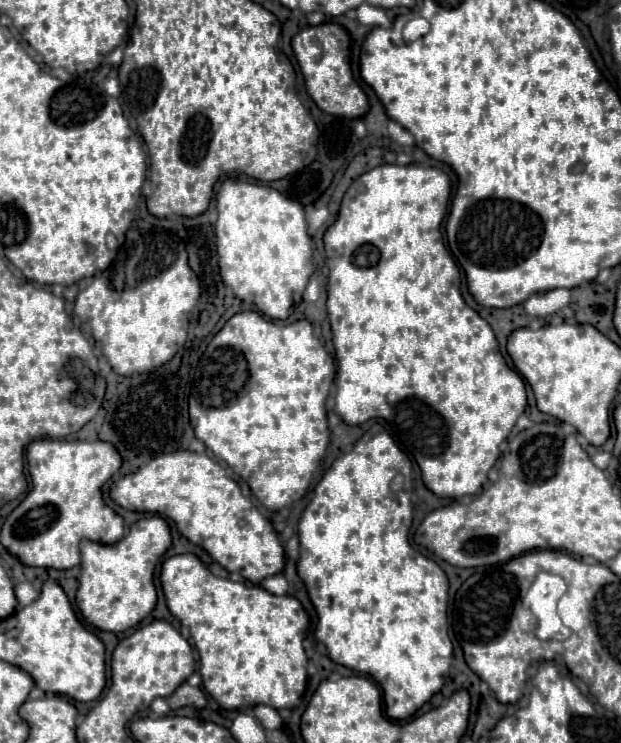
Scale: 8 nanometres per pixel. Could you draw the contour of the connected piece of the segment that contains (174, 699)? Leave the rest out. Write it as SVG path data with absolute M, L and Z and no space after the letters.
M182 683L168 699L166 703L170 705L170 709L180 709L180 707L196 707L202 709L206 705L206 695L200 687L190 687L188 683Z

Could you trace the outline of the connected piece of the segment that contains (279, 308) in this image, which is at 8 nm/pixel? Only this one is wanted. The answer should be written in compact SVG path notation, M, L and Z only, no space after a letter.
M226 179L218 189L216 209L218 219L214 225L214 233L218 249L218 267L224 285L230 287L240 301L252 297L252 303L264 315L272 319L286 319L292 313L294 305L300 301L300 293L304 291L308 277L314 271L314 265L310 261L312 239L306 233L306 217L302 205L264 183Z

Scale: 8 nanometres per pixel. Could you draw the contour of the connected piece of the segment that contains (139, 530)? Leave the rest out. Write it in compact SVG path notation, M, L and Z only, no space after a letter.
M154 515L134 523L126 537L112 545L102 545L84 539L80 545L82 553L82 575L76 591L76 603L82 617L96 629L122 633L150 615L156 605L154 567L162 553L170 547L168 523Z

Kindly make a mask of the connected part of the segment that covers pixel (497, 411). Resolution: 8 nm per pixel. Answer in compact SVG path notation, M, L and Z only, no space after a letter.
M414 163L380 165L380 167L360 175L348 187L348 191L342 197L336 221L324 233L324 249L326 249L326 265L330 269L326 309L328 309L332 341L334 341L334 349L336 349L336 357L338 357L334 413L338 413L344 419L344 423L348 423L348 425L360 425L374 417L386 419L394 429L394 437L396 437L400 449L416 459L416 463L422 471L424 485L438 497L458 499L458 497L474 495L476 491L480 491L482 483L488 477L488 471L492 469L492 465L496 463L496 459L500 455L500 451L498 451L500 443L508 437L516 419L524 413L526 387L524 387L522 377L504 363L490 325L474 309L470 309L460 295L460 271L458 271L456 263L452 261L450 253L446 251L442 233L440 233L440 223L446 215L448 197L450 197L450 179L444 171L440 171L436 167L424 167Z

